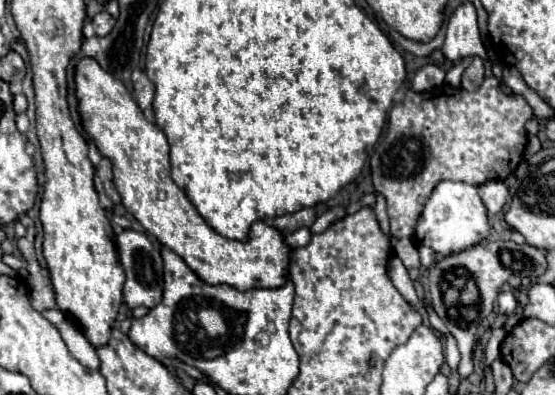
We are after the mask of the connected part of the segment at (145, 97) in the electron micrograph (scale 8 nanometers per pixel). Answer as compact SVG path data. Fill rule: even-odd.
M139 69L133 71L131 79L133 79L133 89L135 89L135 95L137 95L139 107L141 107L141 109L151 107L151 105L153 105L153 95L155 95L155 85L153 85L153 83L149 81L149 77L147 77L143 71L139 71Z

